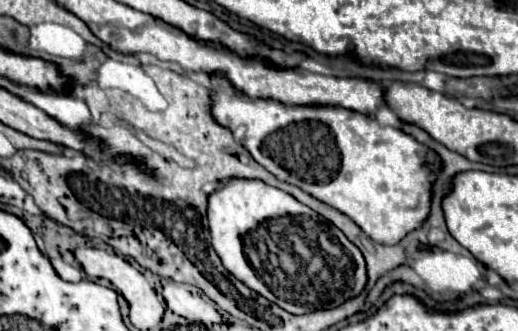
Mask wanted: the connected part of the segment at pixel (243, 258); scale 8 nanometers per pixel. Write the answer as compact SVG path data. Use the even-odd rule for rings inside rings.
M226 179L222 181L210 195L208 195L208 231L212 239L212 247L216 255L220 257L222 265L246 287L268 299L270 303L276 303L278 307L286 309L292 315L306 315L318 309L334 309L346 303L348 299L358 297L366 283L368 283L368 273L366 273L366 261L356 245L352 245L346 237L340 241L344 253L342 255L330 255L320 247L320 235L312 233L312 229L302 227L300 223L312 221L318 223L320 215L314 213L310 207L294 199L290 193L276 189L272 185L266 185L264 181L258 179Z

